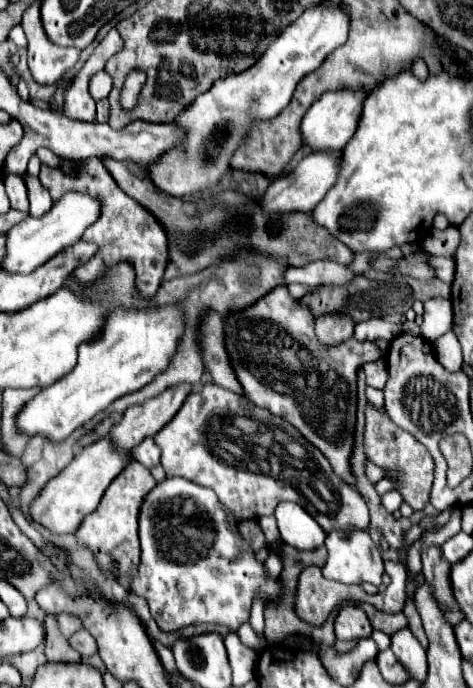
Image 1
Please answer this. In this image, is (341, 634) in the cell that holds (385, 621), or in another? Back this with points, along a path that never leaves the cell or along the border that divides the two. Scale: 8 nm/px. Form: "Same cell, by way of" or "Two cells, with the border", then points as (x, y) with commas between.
Two cells, with the border (357, 604), (358, 606), (362, 607), (363, 611), (366, 613), (366, 616), (368, 616), (369, 621), (373, 626), (373, 629)

